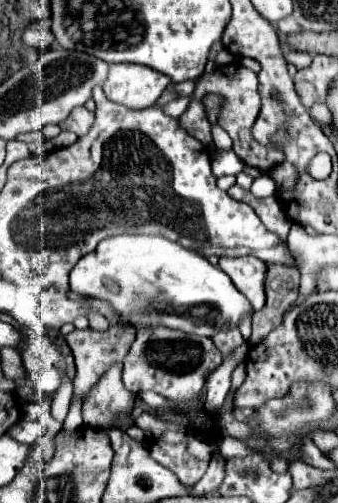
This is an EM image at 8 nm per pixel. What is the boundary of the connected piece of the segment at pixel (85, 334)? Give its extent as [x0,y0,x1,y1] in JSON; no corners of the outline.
[66,324,136,394]

